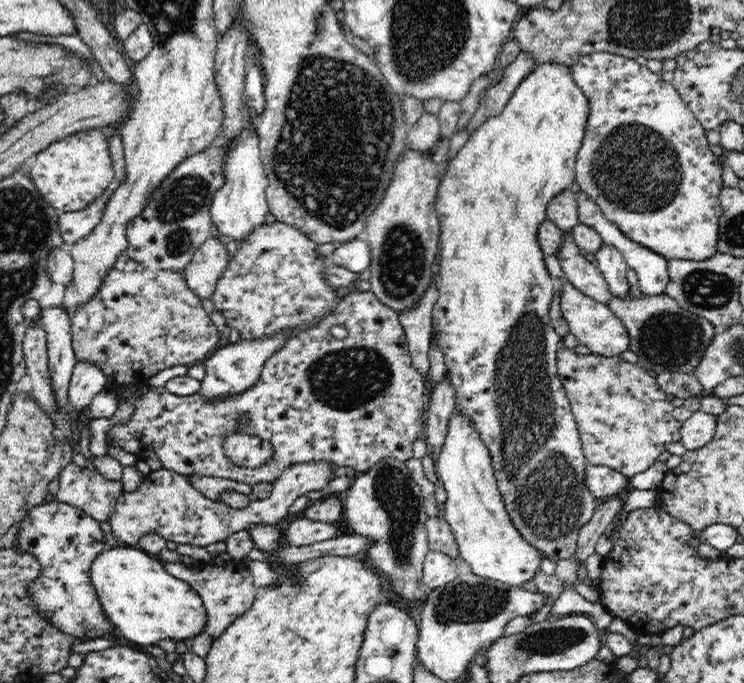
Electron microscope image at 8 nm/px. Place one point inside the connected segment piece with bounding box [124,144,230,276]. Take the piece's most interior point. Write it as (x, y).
(176, 221)

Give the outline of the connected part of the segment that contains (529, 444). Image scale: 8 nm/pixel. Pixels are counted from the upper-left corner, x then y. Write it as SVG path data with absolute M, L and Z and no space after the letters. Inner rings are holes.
M556 63L539 64L521 83L516 87L514 94L506 103L501 113L485 120L472 134L469 140L462 146L458 154L448 160L445 173L439 183L434 211L437 213L440 222L440 271L434 275L433 285L438 289L438 300L432 312L431 343L434 343L442 355L447 370L448 379L454 387L454 408L458 410L459 416L466 416L470 425L478 432L478 437L488 449L490 463L494 469L496 485L504 501L504 509L510 515L512 525L522 535L522 539L538 549L540 554L554 562L566 560L577 551L580 529L586 526L594 512L596 504L600 503L598 498L591 494L585 483L586 469L589 465L584 456L583 444L579 435L577 422L574 419L571 404L567 397L562 379L557 369L558 342L562 339L553 330L549 317L550 305L557 291L558 282L552 279L550 271L546 266L545 256L538 240L538 229L544 219L547 219L548 204L560 194L562 190L569 187L575 176L575 161L582 147L584 139L584 124L588 120L588 99L582 93L582 89L574 83L570 75L570 67L556 65Z

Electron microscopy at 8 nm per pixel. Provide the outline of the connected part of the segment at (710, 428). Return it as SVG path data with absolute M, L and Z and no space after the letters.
M698 411L681 423L680 442L687 450L696 450L708 444L715 435L717 416Z

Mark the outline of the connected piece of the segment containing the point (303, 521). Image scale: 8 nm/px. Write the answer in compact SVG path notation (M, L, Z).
M300 517L290 522L283 534L286 545L310 546L315 542L330 540L336 536L336 526L333 523L323 523Z

